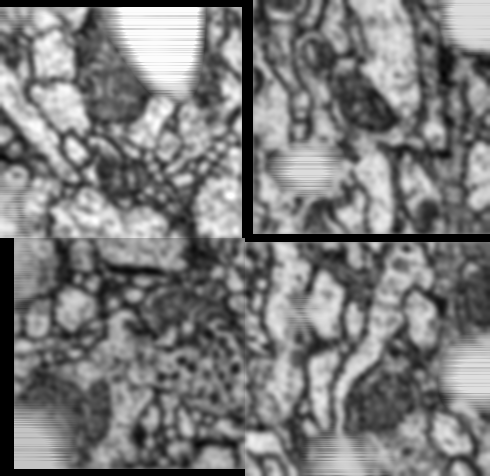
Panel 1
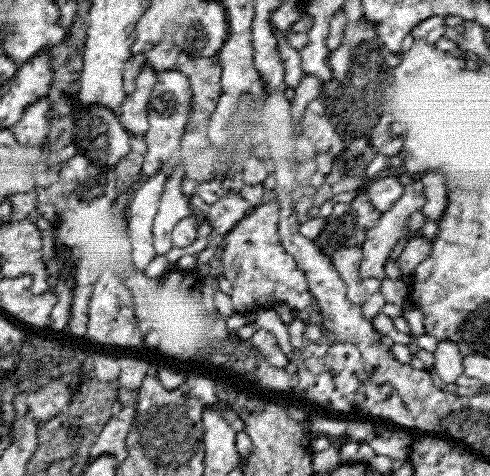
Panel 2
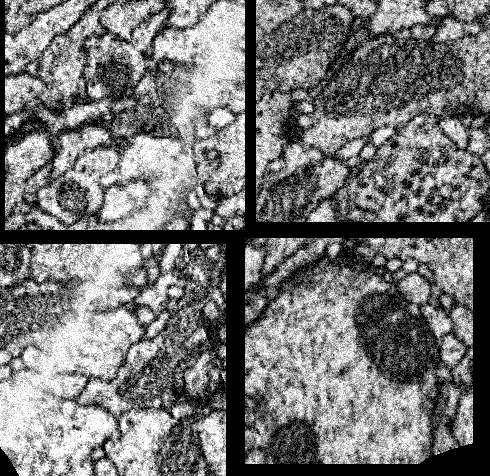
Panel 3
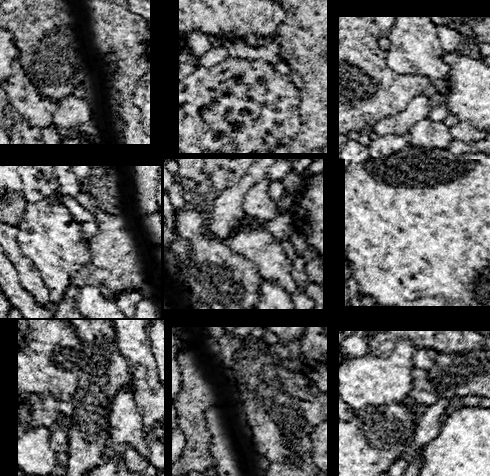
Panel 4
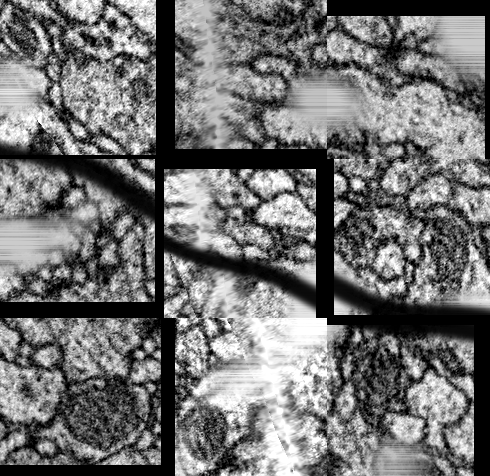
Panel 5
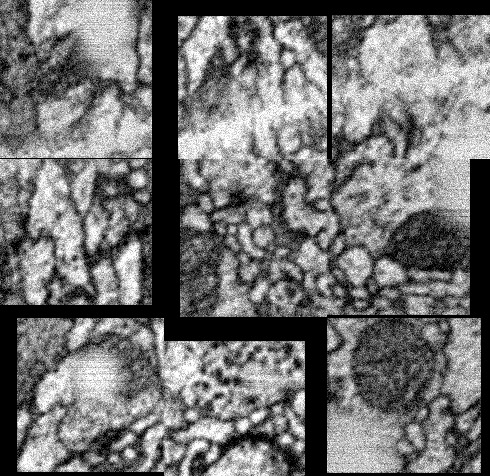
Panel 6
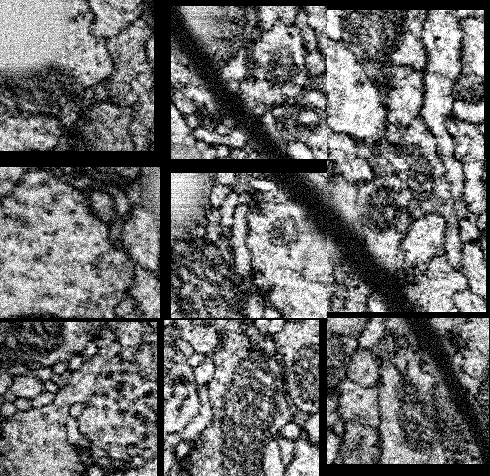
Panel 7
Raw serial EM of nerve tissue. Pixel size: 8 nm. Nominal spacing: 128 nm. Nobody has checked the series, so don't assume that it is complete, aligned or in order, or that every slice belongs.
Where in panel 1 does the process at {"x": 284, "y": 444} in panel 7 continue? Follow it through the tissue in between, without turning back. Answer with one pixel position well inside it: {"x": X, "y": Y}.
{"x": 308, "y": 427}

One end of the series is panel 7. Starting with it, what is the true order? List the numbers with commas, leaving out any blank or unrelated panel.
7, 3, 4, 2, 6, 1, 5

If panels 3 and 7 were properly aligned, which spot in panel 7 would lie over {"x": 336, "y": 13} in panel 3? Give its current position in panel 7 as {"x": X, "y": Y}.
{"x": 343, "y": 365}

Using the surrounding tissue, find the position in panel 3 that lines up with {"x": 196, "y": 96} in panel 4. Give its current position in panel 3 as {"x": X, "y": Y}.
{"x": 435, "y": 135}

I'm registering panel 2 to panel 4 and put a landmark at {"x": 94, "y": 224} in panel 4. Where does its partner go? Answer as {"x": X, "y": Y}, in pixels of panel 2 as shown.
{"x": 154, "y": 337}

